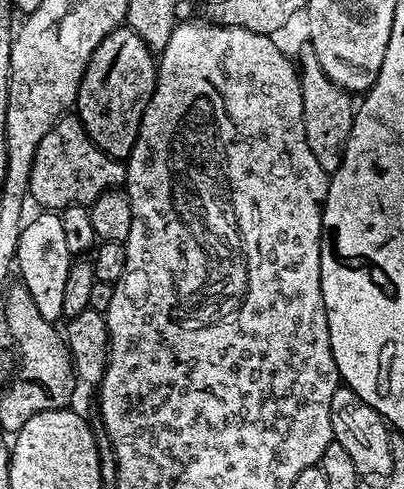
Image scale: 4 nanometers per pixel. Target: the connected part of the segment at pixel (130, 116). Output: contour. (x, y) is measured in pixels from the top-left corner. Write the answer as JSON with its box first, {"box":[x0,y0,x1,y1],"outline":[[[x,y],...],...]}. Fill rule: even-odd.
{"box":[76,25,157,160],"outline":[[[121,25],[96,46],[79,83],[76,114],[90,140],[106,155],[129,160],[140,133],[144,109],[148,109],[157,80],[155,52],[131,27]]]}

